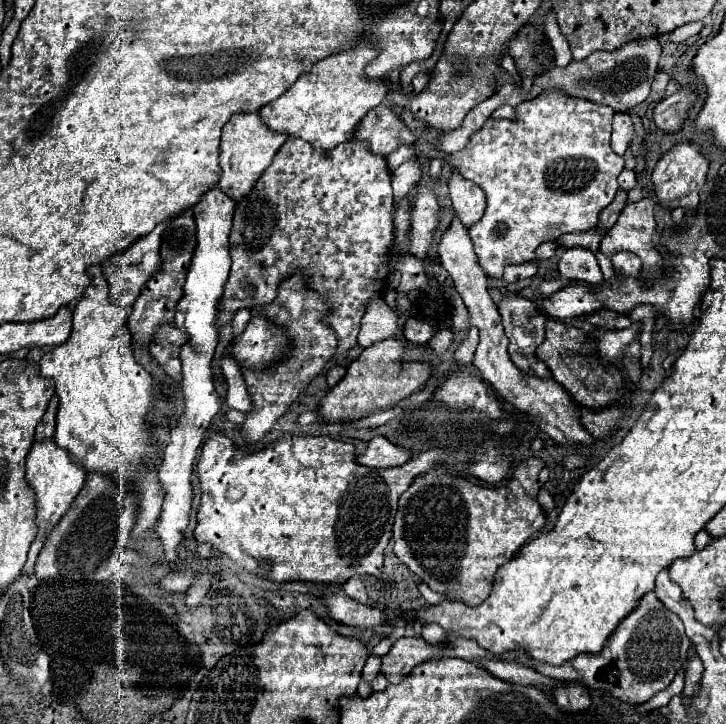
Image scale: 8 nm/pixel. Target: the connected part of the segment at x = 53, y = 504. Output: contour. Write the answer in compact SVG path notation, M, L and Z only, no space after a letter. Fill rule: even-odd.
M46 439L46 441L34 441L34 445L32 445L32 449L30 449L28 457L26 457L26 479L28 479L30 487L34 489L34 493L38 497L38 503L36 503L38 535L30 545L28 561L24 565L24 569L22 569L22 573L28 575L28 577L34 577L34 565L36 565L38 553L40 553L40 549L44 545L44 537L60 521L60 517L68 511L70 503L74 501L74 497L82 489L82 485L86 481L86 469L82 469L80 463L74 463L70 459L68 451L60 449L52 439ZM44 521L48 521L48 523L44 523Z

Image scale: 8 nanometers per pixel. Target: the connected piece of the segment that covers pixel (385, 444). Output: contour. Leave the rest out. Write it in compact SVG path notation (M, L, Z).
M374 437L366 451L356 457L360 465L366 467L398 467L410 459L408 451L390 443L386 437Z

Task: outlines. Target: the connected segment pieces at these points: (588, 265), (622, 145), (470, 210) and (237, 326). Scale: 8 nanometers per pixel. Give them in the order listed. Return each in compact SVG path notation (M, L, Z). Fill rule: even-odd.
M584 247L566 249L558 263L560 263L560 269L558 269L560 275L556 279L544 281L540 285L540 291L544 295L552 295L558 289L562 289L562 287L566 287L568 283L574 283L574 281L586 281L586 283L592 283L592 285L602 281L602 271L600 271L596 257L590 249L584 249Z
M616 113L614 115L614 125L612 125L612 151L616 151L618 155L624 155L624 151L630 145L630 139L634 135L634 127L630 121L630 115L624 113Z
M452 171L448 189L450 189L450 199L452 199L454 215L462 221L462 225L466 229L470 229L484 215L484 209L486 209L484 191L476 183L464 179L456 171Z
M240 309L236 312L232 321L233 337L239 336L244 331L244 328L251 319L251 316L252 314L250 309Z

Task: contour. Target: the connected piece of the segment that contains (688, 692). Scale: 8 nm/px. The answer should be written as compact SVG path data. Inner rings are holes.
M692 655L688 659L688 667L686 667L686 687L684 687L684 695L692 697L694 693L698 693L698 683L700 683L700 675L702 675L702 661L698 655Z

